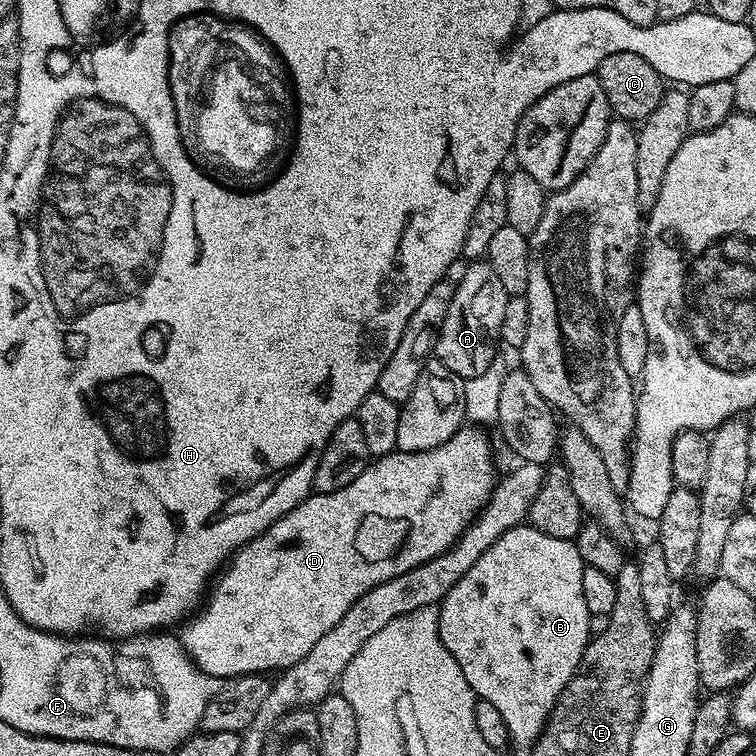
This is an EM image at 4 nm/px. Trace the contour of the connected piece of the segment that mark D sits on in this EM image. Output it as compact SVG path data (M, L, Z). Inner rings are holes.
M462 426L442 446L434 446L434 450L425 452L391 452L389 456L381 456L373 459L350 486L342 486L342 490L333 492L318 492L309 495L294 510L290 510L278 522L274 522L261 536L243 544L236 553L225 563L222 571L215 577L202 607L191 618L183 621L178 632L178 641L181 648L188 653L193 664L203 670L207 676L217 678L239 678L253 674L272 674L277 670L283 670L294 666L294 662L302 662L310 650L314 650L315 644L322 639L322 634L334 630L342 619L342 614L366 594L366 590L374 590L382 582L390 582L390 578L398 578L398 574L406 574L406 570L414 570L422 562L430 562L443 552L449 552L454 542L468 529L469 524L484 510L484 505L492 497L492 491L496 489L498 475L496 476L496 464L492 461L492 448L488 440L483 436L481 429L476 426Z

